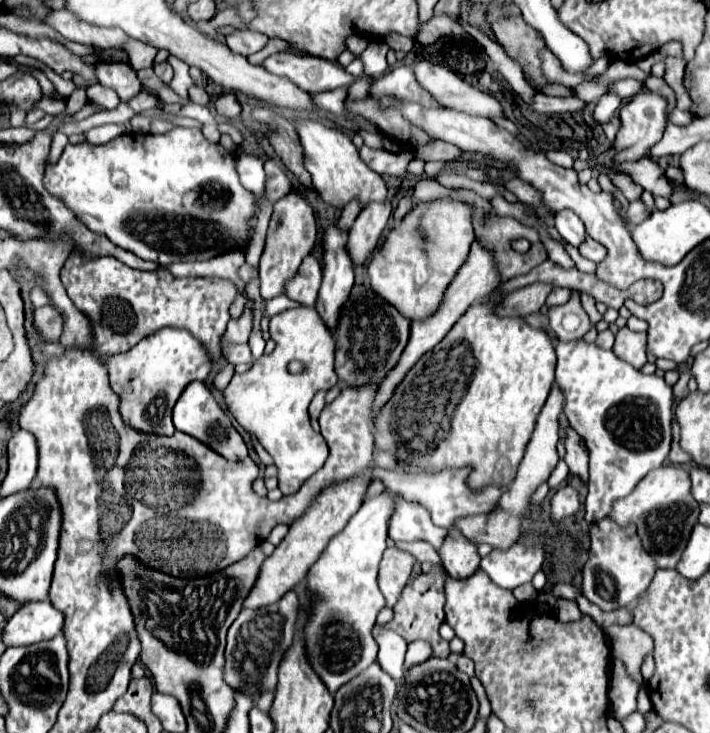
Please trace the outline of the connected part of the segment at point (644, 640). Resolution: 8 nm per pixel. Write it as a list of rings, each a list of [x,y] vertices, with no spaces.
[[[634,624],[610,626],[606,628],[606,638],[614,658],[622,660],[626,666],[626,672],[638,682],[638,686],[646,686],[640,674],[640,666],[644,656],[654,648],[652,638],[638,630]]]

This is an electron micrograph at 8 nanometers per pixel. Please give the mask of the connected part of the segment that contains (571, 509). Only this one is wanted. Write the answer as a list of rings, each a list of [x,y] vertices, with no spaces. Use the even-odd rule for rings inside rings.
[[[564,486],[552,496],[552,518],[554,520],[572,516],[578,512],[578,508],[580,508],[580,496],[572,486]]]

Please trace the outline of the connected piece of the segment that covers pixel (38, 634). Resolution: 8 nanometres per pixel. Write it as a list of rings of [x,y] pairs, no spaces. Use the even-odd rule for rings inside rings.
[[[48,600],[24,604],[4,626],[6,646],[28,646],[62,634],[64,616]]]

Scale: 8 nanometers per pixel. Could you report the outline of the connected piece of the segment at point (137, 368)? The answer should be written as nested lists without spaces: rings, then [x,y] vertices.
[[[162,328],[126,354],[110,356],[110,386],[120,396],[124,422],[140,432],[172,436],[176,430],[172,424],[176,400],[192,380],[206,380],[218,362],[220,358],[212,360],[206,346],[182,328]]]

